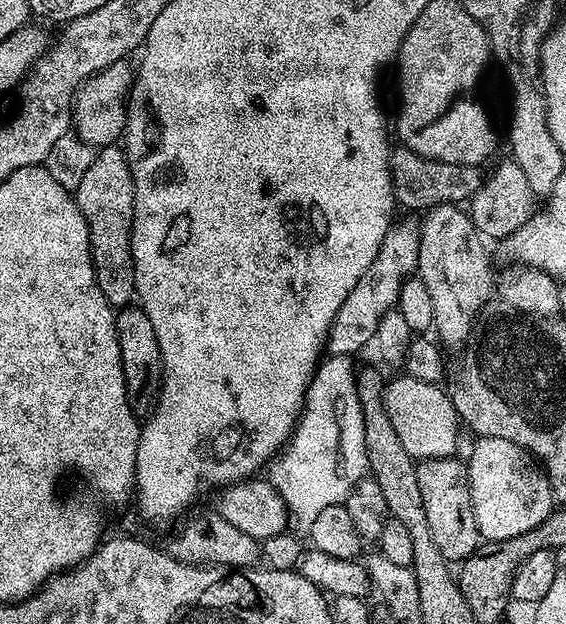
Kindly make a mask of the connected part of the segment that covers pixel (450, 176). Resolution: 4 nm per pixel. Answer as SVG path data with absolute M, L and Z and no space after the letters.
M397 146L389 157L389 169L393 179L393 199L405 208L421 208L428 210L438 208L441 204L464 205L473 199L479 190L483 172L476 164L452 164L428 160L411 149Z

